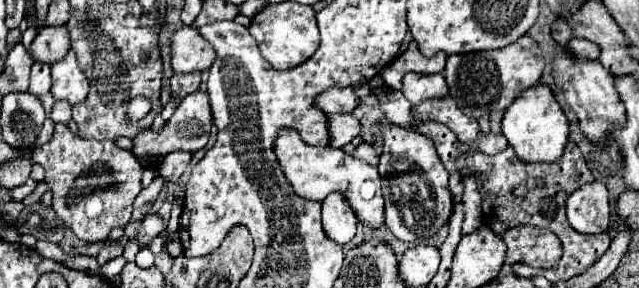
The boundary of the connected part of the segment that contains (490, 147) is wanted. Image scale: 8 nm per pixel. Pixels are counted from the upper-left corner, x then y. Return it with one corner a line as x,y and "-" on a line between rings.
489,133
479,141
479,151
485,155
501,153
507,147
507,139
501,133

